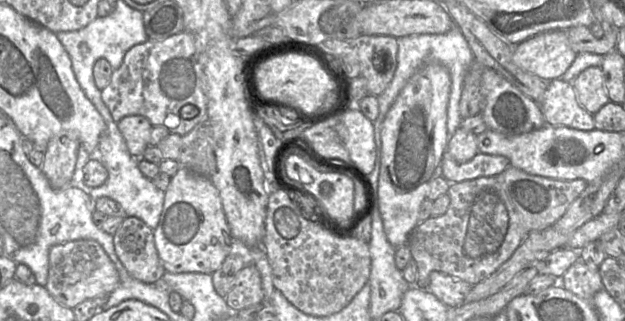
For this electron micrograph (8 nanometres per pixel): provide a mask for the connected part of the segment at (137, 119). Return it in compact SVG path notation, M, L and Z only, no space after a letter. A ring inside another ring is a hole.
M140 115L124 117L117 123L129 153L136 159L142 159L145 149L149 146L149 138L153 126L149 120Z

